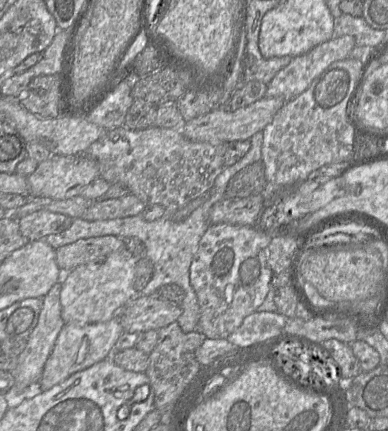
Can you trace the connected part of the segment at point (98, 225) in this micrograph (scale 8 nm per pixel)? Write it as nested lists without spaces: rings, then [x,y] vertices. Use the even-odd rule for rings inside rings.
[[[259,131],[250,138],[251,147],[247,154],[237,163],[230,167],[225,167],[223,171],[215,179],[214,185],[207,193],[208,199],[196,208],[190,216],[182,222],[174,222],[170,220],[170,215],[165,210],[165,215],[155,221],[148,222],[141,215],[109,219],[98,221],[87,221],[82,218],[75,218],[71,226],[58,234],[48,235],[41,239],[45,240],[55,250],[61,246],[65,246],[76,242],[80,239],[92,237],[100,237],[112,235],[119,238],[136,237],[141,240],[146,247],[146,258],[150,259],[153,264],[153,277],[147,286],[142,290],[142,295],[152,295],[161,286],[166,284],[177,284],[184,290],[184,299],[181,303],[182,314],[177,319],[181,330],[184,333],[190,333],[198,329],[200,319],[200,306],[195,290],[190,283],[190,266],[195,255],[201,237],[206,230],[211,226],[210,210],[215,203],[223,199],[223,193],[226,190],[226,185],[236,172],[253,163],[254,161],[262,160],[262,144],[263,132]]]

